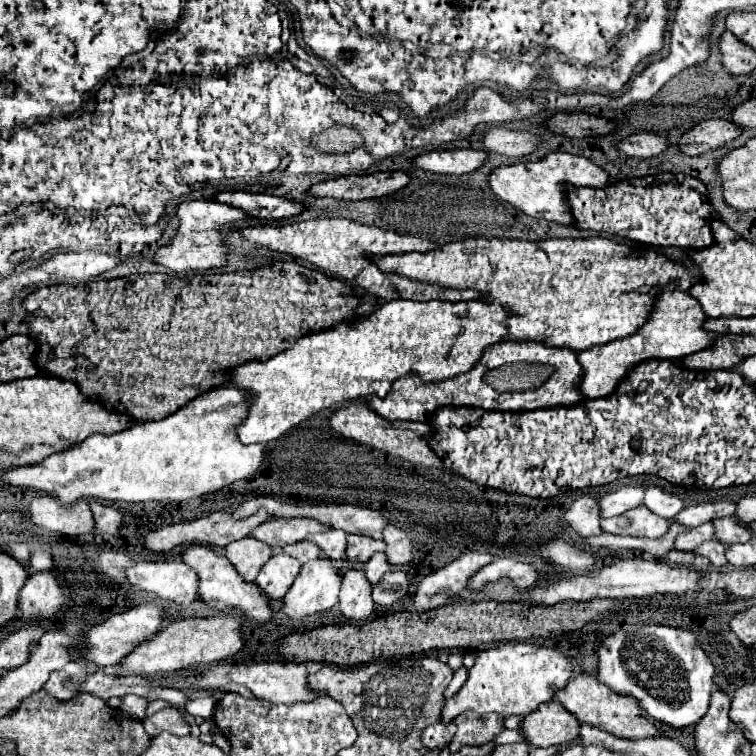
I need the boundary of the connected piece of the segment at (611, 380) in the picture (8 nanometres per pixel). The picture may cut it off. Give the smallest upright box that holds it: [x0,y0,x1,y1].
[577,291,713,399]

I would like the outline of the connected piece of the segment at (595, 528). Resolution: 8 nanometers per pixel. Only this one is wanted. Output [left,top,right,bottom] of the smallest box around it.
[565,495,601,537]

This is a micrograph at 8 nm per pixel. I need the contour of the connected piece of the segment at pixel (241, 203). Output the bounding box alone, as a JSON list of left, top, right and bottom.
[213,191,303,219]

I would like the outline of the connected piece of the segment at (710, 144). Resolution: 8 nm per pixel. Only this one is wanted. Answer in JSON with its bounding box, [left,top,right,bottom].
[679,119,743,155]

